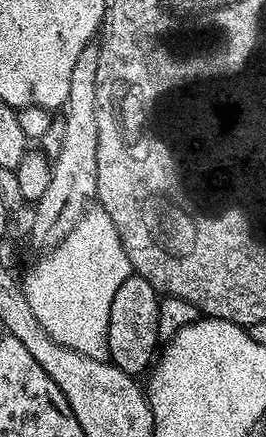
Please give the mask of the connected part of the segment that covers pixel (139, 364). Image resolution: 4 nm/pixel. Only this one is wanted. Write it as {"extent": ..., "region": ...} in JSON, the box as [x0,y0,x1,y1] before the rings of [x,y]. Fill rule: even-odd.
{"extent":[109,273,160,377],"region":[[[130,273],[127,281],[123,281],[123,285],[119,285],[119,290],[115,292],[109,318],[109,359],[123,369],[123,373],[141,377],[152,368],[159,351],[160,304],[159,292],[136,273]]]}

